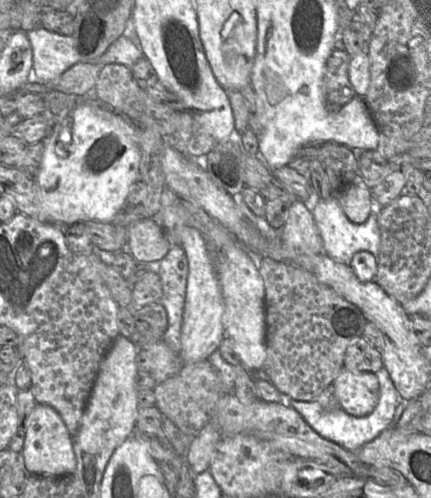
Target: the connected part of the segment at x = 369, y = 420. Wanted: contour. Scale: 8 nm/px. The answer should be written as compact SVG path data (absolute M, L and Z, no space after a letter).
M382 367L376 373L379 382L379 399L375 409L367 416L354 417L340 407L334 410L325 409L318 401L296 401L280 393L280 403L294 408L307 424L323 438L335 442L347 450L357 451L364 444L374 440L381 432L392 426L397 405L402 401L387 369Z

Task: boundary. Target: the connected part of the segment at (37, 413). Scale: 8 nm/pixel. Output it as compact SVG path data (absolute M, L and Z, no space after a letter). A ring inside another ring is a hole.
M36 403L24 426L25 441L21 453L28 474L48 477L74 474L76 457L72 437L60 414L53 407Z

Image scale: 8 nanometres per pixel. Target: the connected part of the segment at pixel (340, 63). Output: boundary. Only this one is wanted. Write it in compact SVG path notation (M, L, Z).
M333 49L326 62L324 102L330 112L338 111L356 96L348 75L350 60L346 51Z

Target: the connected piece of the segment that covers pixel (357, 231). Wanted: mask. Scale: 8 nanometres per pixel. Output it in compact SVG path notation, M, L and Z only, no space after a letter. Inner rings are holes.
M311 188L308 200L303 201L312 212L316 226L323 242L323 250L334 260L350 264L352 257L359 251L368 251L378 257L381 244L381 234L377 221L377 211L379 207L375 205L368 219L361 224L355 224L345 215L337 195L332 195L328 199L319 199Z

